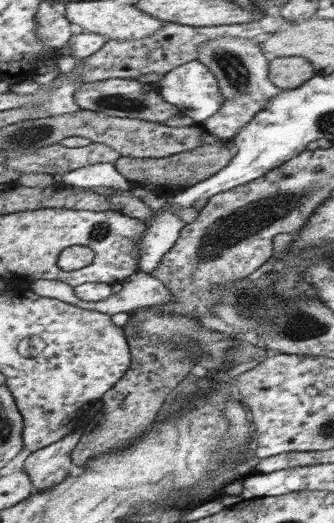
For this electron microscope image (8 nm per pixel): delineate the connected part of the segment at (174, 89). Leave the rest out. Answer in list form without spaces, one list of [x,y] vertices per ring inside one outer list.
[[[197,60],[166,72],[156,86],[166,102],[182,109],[194,109],[196,121],[216,114],[224,102],[217,77],[205,63]]]

